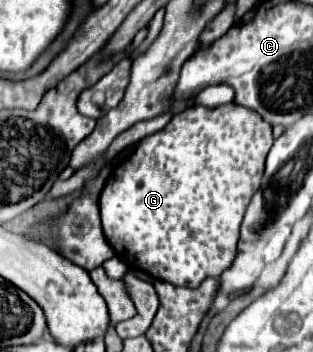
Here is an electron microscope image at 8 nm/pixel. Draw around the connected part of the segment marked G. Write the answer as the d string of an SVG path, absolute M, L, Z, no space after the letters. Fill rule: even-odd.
M237 103L219 105L215 109L193 105L175 113L165 129L143 137L139 147L117 163L99 195L103 233L115 255L153 279L183 287L197 287L205 277L221 275L235 255L239 225L249 195L253 195L261 183L265 155L271 145L273 135L269 123Z

